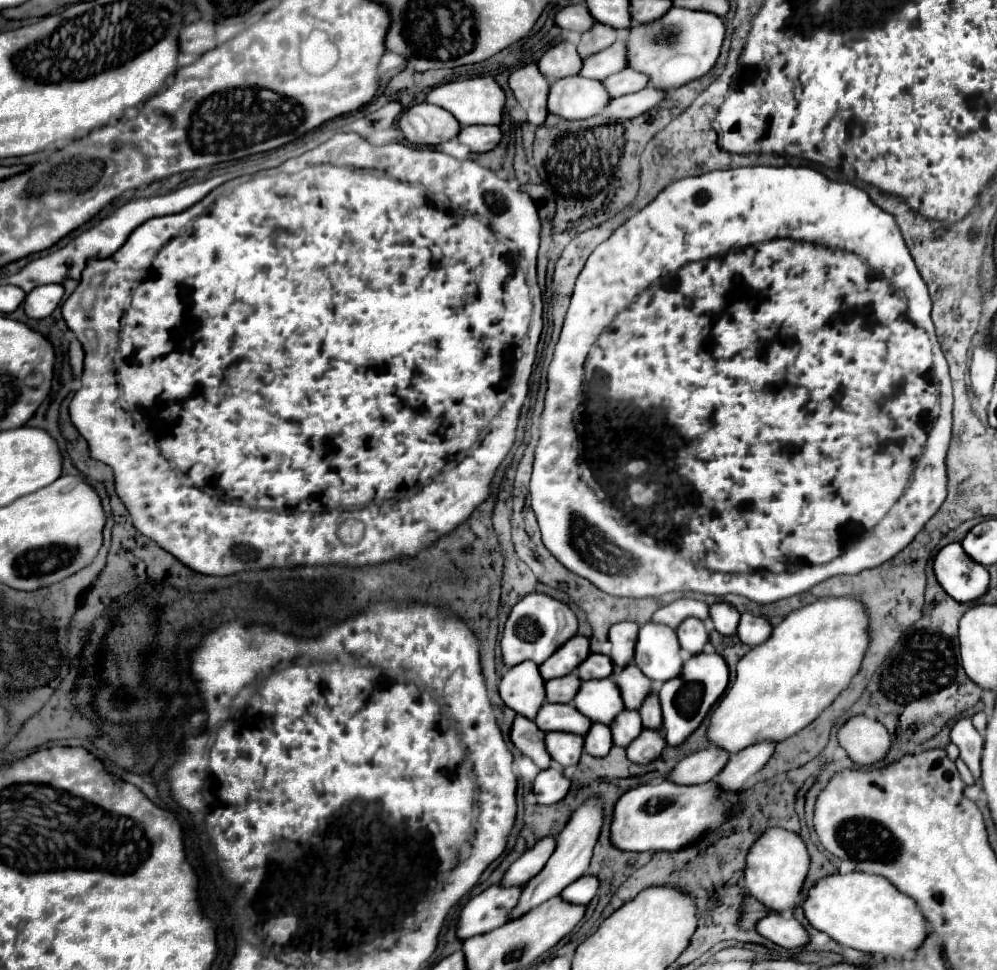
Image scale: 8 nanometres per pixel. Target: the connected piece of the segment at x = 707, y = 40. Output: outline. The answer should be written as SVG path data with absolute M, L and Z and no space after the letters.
M671 7L665 17L637 25L627 33L627 51L629 51L629 67L641 71L651 77L653 87L661 87L665 91L677 89L689 81L703 77L717 61L721 43L725 37L723 19L709 11L693 11L685 7Z

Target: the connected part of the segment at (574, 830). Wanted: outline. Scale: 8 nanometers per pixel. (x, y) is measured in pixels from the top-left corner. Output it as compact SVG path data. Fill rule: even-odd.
M595 795L587 797L573 811L571 819L565 825L565 829L557 835L557 849L553 851L553 855L551 855L549 863L543 867L543 871L527 883L527 887L525 887L525 891L523 891L523 895L521 895L513 915L509 919L517 917L517 915L523 915L525 911L541 905L545 899L551 899L553 895L559 895L569 883L579 879L585 873L585 869L589 867L589 861L591 861L591 855L593 855L593 847L595 847L595 843L599 839L601 827L603 827L603 799L595 797Z

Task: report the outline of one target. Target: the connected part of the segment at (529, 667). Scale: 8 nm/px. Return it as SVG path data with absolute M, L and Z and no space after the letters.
M535 663L511 667L499 683L499 695L517 715L533 721L545 703L545 681L539 675L539 667Z

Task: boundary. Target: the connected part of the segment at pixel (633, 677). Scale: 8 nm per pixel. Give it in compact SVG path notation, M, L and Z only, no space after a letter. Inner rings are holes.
M635 665L625 667L625 669L617 669L615 671L615 681L621 687L621 695L625 699L625 707L629 707L631 711L639 711L643 701L647 699L647 695L653 691L653 681L649 681L645 675L641 675L641 669Z

